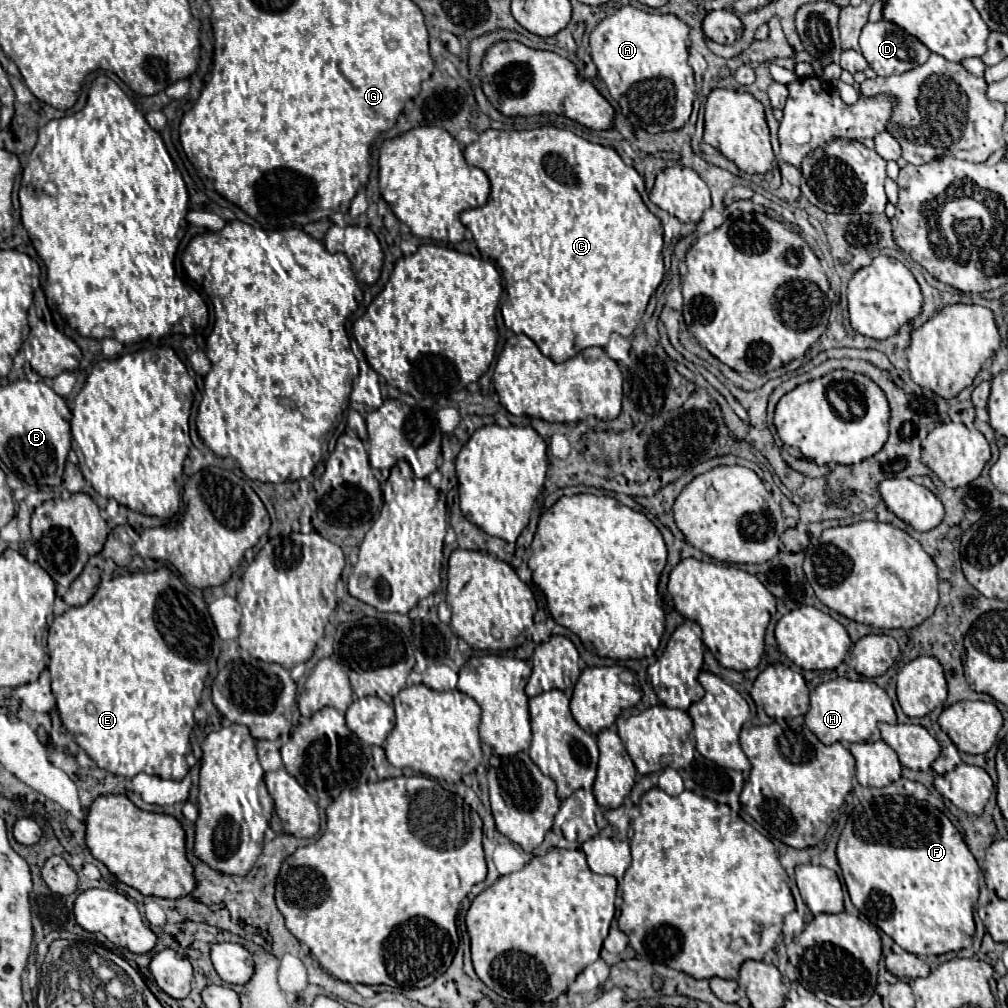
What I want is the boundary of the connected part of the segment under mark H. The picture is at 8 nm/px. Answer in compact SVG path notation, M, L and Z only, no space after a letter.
M845 677L821 683L811 693L811 709L805 715L805 725L817 735L817 739L823 745L831 745L837 741L839 743L865 743L869 741L879 721L885 721L889 725L895 723L895 709L885 689L881 689L877 683L869 679L851 681Z

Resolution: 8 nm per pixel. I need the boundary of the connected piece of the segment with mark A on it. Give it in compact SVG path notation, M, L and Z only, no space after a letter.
M619 7L591 33L591 57L609 95L619 103L623 115L647 133L675 131L689 121L695 79L687 55L687 25L675 15Z

